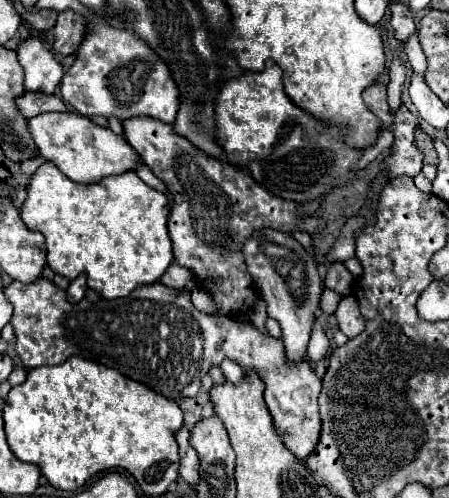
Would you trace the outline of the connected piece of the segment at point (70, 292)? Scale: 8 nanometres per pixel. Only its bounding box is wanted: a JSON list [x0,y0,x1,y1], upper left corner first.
[67,275,87,303]

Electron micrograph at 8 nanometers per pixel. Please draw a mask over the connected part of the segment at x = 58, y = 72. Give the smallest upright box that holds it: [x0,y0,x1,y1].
[17,37,63,93]

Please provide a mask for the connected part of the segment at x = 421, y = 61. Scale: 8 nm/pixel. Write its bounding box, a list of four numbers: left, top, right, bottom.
[405,35,427,77]

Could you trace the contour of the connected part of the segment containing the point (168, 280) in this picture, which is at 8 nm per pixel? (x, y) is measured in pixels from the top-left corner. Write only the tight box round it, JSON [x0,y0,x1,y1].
[161,263,195,289]

